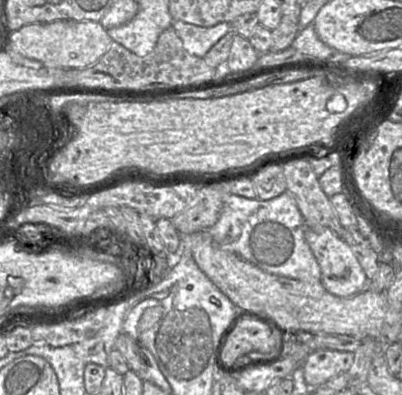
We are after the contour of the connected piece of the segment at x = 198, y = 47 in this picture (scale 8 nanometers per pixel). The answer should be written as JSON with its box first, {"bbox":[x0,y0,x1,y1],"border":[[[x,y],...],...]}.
{"bbox":[172,20,231,57],"border":[[[173,20],[172,27],[181,38],[183,47],[191,55],[204,57],[212,46],[231,29],[229,22],[211,27],[201,27],[180,20]]]}

